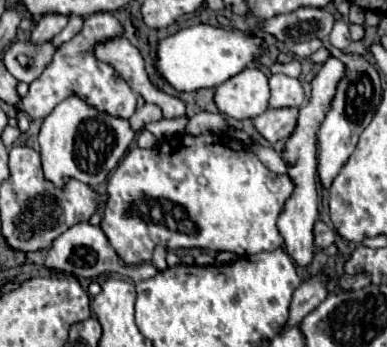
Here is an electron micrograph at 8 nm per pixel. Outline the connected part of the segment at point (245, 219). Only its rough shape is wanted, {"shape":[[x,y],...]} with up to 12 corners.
{"shape":[[239,139],[131,149],[101,229],[127,265],[155,245],[283,247],[295,185]]}

